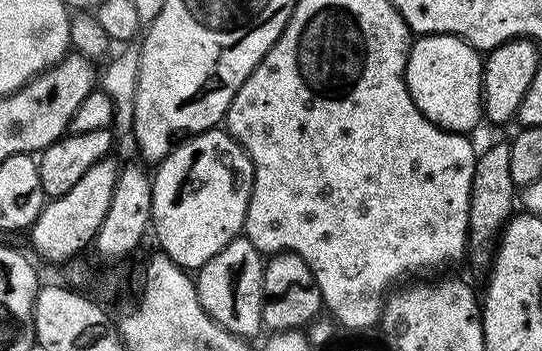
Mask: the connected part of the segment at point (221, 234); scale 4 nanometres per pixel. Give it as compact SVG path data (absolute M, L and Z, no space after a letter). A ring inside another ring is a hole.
M224 128L209 129L205 133L196 133L194 137L188 138L170 151L156 166L155 172L152 174L153 182L153 220L151 222L152 232L157 232L157 241L160 252L174 261L176 265L180 265L186 271L196 271L200 269L203 263L207 263L207 259L211 259L215 255L219 255L219 251L223 251L223 247L227 247L227 243L231 243L236 237L242 236L245 228L245 220L247 219L247 203L251 199L251 187L253 186L253 164L251 159L245 154L245 149L234 137L230 137Z

